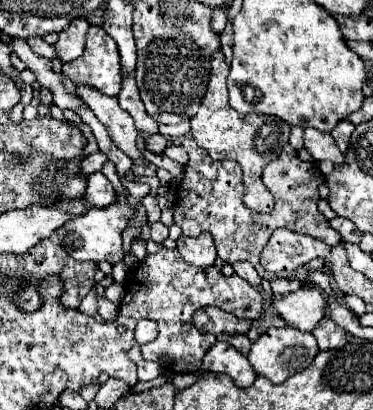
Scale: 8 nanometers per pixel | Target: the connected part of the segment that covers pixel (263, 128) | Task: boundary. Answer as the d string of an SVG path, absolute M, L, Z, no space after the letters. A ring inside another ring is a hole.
M217 50L211 58L211 78L209 78L207 92L201 100L201 108L199 108L197 116L191 118L191 136L195 138L199 148L203 148L207 154L211 154L213 160L225 160L225 158L237 160L243 170L243 184L245 184L243 204L257 212L271 212L273 196L263 186L261 172L271 160L275 160L281 154L283 146L289 142L291 126L275 116L235 112L229 106L229 98L227 98L227 84L225 84L227 76L229 76L229 66L225 64L221 50Z

